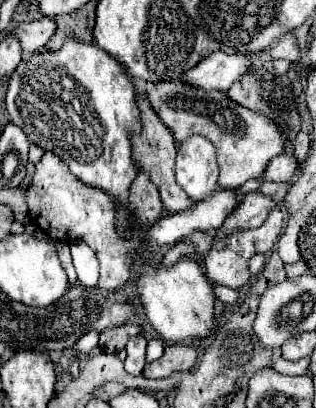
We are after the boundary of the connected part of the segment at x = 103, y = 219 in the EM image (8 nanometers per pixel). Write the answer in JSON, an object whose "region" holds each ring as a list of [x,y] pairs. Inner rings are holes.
{"region":[[[45,153],[41,161],[35,163],[33,179],[23,195],[29,207],[29,219],[35,227],[39,227],[55,241],[79,239],[95,251],[101,267],[101,277],[97,285],[99,289],[117,291],[127,283],[133,255],[141,245],[139,237],[133,237],[131,241],[123,241],[121,237],[117,237],[115,205],[107,193],[83,185],[69,173],[67,165],[59,157],[55,157],[53,153]]]}

